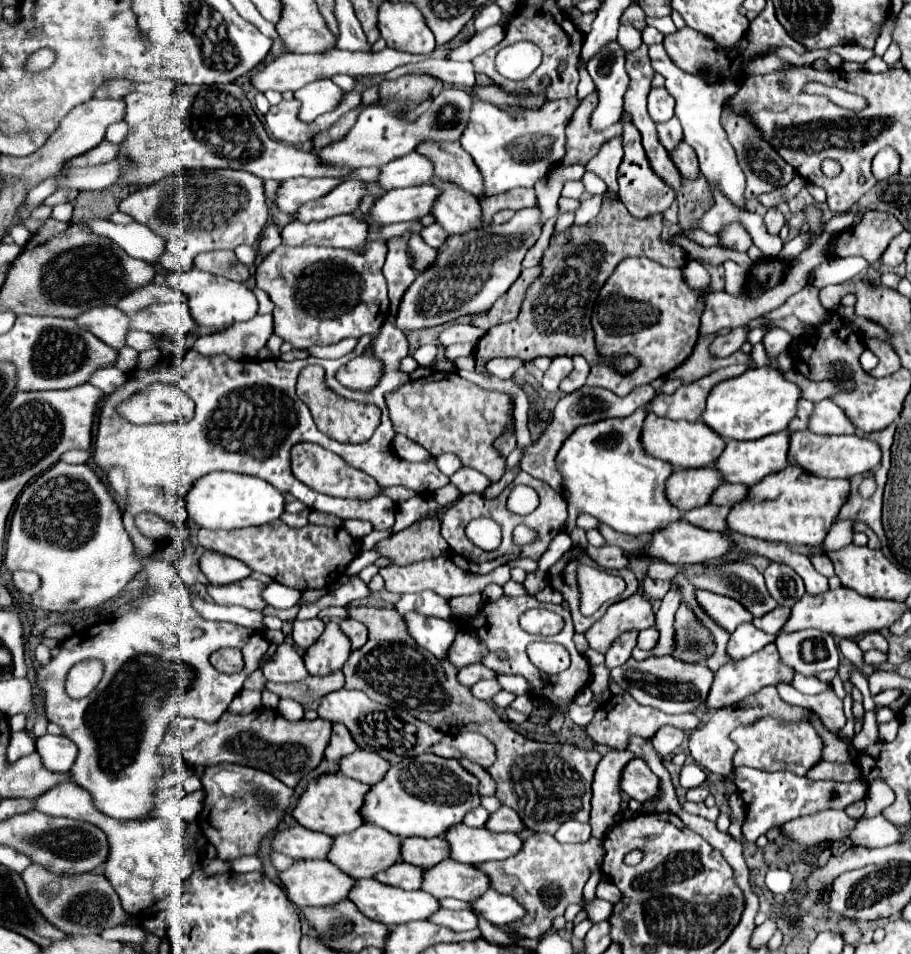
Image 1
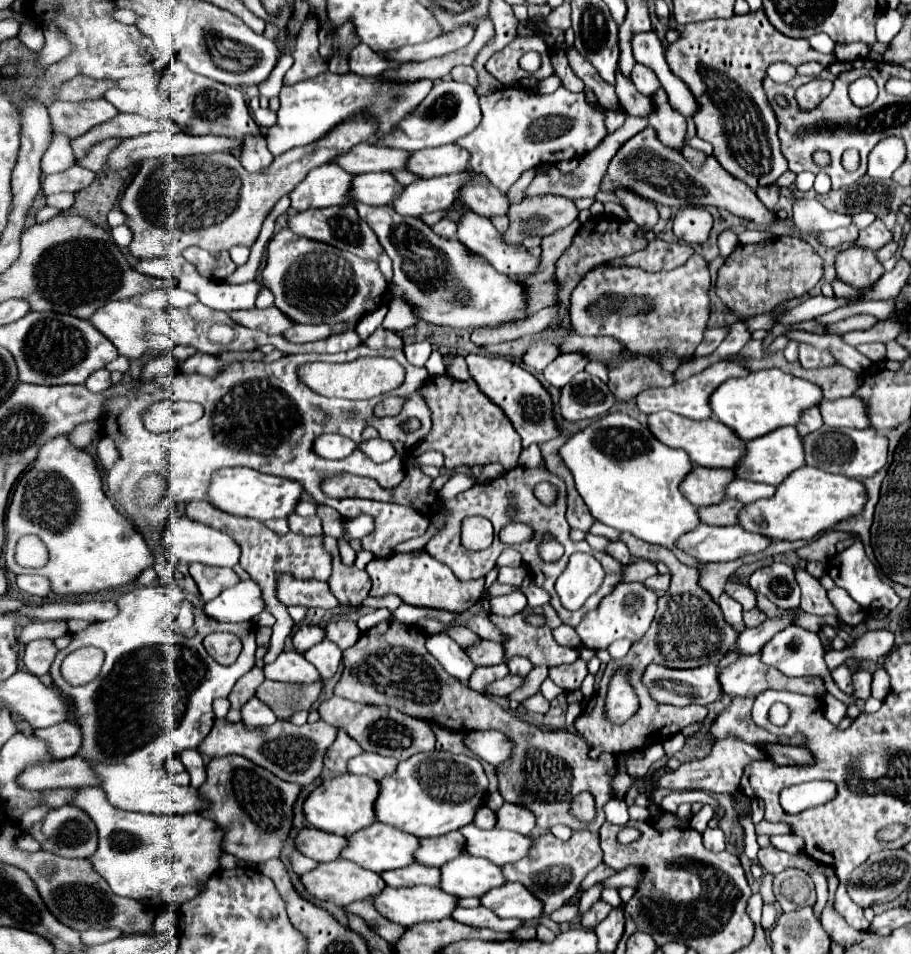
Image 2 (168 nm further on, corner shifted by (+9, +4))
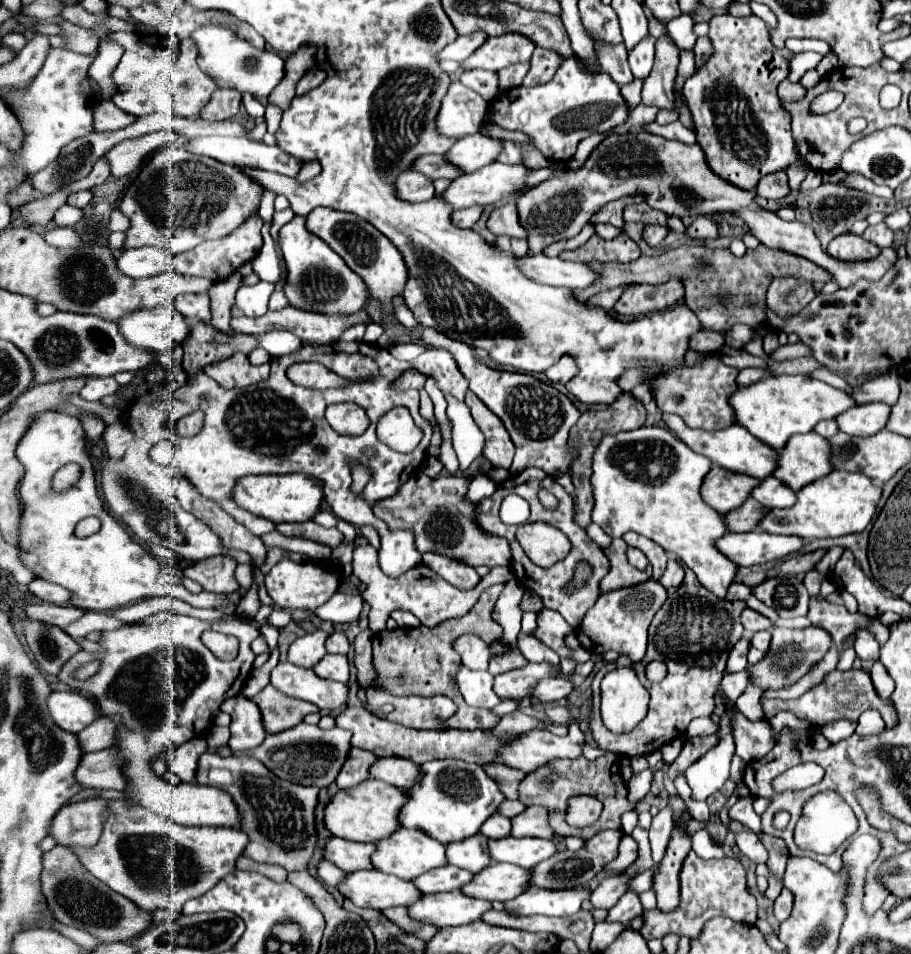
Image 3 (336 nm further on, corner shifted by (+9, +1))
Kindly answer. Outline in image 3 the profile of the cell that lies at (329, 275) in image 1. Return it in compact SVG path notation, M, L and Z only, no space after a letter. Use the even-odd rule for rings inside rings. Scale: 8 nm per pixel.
M295 215L279 231L279 249L287 269L287 283L283 287L283 293L291 307L323 315L353 315L359 311L367 311L373 297L363 279L357 273L349 271L347 263L331 247L325 247L321 239L305 231L303 217Z

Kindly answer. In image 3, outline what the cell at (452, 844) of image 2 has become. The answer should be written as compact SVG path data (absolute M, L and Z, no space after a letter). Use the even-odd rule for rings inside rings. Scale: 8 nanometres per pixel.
M477 833L477 835L471 835L469 839L449 843L447 845L447 863L467 869L471 873L485 869L491 863L489 853L487 853L487 837Z

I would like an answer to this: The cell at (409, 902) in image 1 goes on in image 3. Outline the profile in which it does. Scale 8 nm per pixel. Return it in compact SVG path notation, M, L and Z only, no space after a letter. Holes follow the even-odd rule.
M461 891L421 895L407 907L411 919L429 923L433 927L479 921L487 909L491 909L491 903L485 903L483 899L469 899L467 895L461 895Z

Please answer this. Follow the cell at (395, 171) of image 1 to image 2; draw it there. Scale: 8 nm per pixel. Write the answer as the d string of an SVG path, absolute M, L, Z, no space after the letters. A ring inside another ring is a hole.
M457 144L427 148L413 152L407 166L413 174L419 174L423 178L463 172L469 168L469 152L465 152L465 148Z

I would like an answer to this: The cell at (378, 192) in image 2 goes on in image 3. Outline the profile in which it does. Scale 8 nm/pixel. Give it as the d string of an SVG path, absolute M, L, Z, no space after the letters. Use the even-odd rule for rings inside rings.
M405 171L395 179L395 197L407 203L429 201L435 195L433 181L417 171Z

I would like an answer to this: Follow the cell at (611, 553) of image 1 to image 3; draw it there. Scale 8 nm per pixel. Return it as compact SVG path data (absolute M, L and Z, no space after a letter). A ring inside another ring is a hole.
M629 547L627 549L627 561L633 567L637 567L637 569L645 569L647 567L647 557L639 549L635 549L635 547Z

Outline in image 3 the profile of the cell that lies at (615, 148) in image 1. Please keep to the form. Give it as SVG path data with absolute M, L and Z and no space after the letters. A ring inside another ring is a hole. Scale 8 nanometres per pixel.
M635 79L635 81L631 83L631 87L621 89L621 95L623 95L623 99L625 99L629 111L633 111L633 109L641 103L641 81Z

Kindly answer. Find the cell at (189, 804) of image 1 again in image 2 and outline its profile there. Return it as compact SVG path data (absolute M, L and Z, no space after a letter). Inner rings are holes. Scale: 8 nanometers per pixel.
M189 748L189 750L183 750L179 758L191 776L191 786L199 788L205 782L205 764L203 764L201 752L197 752L197 748Z

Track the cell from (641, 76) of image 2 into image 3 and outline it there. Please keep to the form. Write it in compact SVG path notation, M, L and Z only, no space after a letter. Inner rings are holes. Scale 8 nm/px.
M649 35L649 39L643 39L633 51L629 51L629 65L631 71L637 79L645 81L651 73L653 67L653 45L655 45L655 37Z

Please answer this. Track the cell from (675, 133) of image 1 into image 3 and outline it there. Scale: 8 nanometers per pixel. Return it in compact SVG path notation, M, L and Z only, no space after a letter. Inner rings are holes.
M597 43L597 57L601 63L601 69L619 85L625 87L633 81L633 73L629 69L627 63L627 49L625 45L617 45L617 47L601 47L601 43Z

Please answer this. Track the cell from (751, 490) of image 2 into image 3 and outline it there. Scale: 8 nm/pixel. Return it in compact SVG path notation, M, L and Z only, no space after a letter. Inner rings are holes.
M767 477L763 479L757 487L753 487L751 497L759 503L763 503L765 507L791 507L795 503L795 491L789 491L789 487L785 487L779 479L775 477Z

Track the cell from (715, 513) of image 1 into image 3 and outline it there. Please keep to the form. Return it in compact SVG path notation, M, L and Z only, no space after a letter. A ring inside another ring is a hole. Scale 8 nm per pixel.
M747 499L741 507L725 513L723 521L729 531L753 531L761 515L765 515L765 511L769 509L761 507L761 503L757 503L755 499Z

